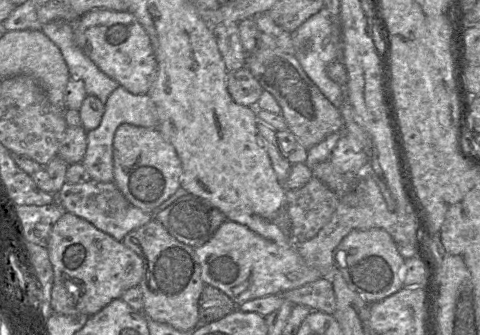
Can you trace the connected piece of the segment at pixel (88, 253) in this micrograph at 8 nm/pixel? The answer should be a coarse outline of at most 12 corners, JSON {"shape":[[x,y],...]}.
{"shape":[[70,212],[46,249],[52,313],[93,316],[143,260]]}

